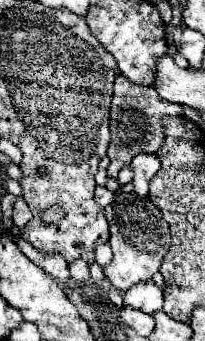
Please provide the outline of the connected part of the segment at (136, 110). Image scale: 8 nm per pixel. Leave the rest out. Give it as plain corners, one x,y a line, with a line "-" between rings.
118,74
114,80
114,96
112,96
112,106
110,106
110,146
108,146
108,176
118,178
118,172
130,164
130,160
142,152
154,154
164,142
164,132
162,132
162,116
172,114
180,116
182,106
166,102
158,96
158,92
152,86
142,86
130,82
126,76

